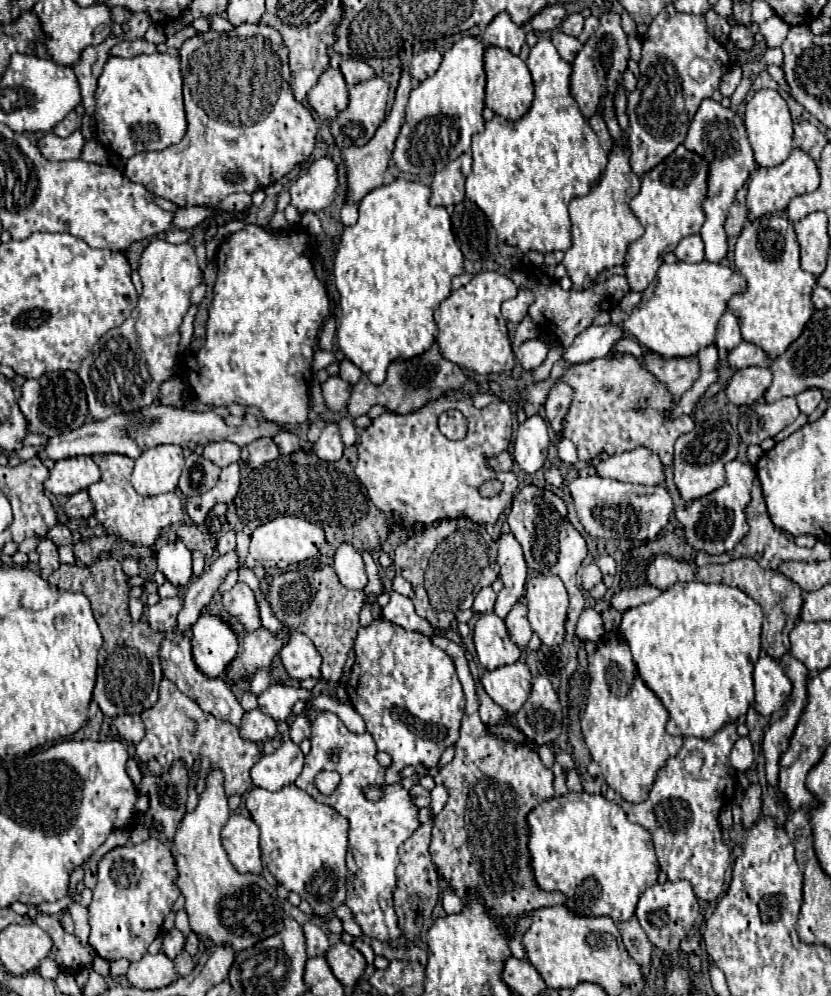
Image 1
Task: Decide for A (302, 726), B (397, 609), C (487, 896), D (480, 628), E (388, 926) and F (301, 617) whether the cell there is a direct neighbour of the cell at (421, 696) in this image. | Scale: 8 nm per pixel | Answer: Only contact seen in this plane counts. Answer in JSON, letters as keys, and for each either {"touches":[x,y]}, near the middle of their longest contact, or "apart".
{"A":"apart","B":{"touches":[402,626]},"C":{"touches":[459,682]},"D":"apart","E":{"touches":[373,740]},"F":{"touches":[354,638]}}

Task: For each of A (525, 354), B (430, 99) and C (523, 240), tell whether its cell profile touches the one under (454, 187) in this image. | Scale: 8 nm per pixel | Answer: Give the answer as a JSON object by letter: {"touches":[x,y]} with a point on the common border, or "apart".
{"A":"apart","B":{"touches":[450,162]},"C":{"touches":[469,175]}}

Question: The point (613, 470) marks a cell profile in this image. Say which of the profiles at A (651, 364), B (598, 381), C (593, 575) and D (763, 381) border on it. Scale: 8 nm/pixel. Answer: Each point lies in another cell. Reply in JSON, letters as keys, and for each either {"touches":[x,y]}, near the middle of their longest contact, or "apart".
{"A":"apart","B":{"touches":[634,448]},"C":"apart","D":"apart"}

